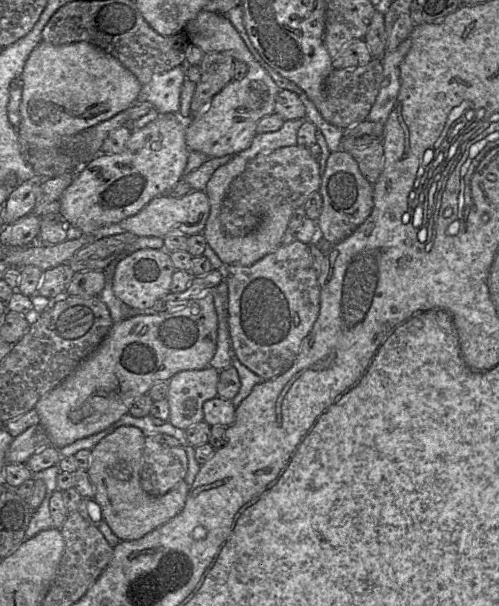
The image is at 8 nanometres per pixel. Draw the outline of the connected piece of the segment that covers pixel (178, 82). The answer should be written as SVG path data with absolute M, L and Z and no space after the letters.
M180 65L167 72L155 74L142 86L137 101L149 101L160 114L177 113L186 69Z

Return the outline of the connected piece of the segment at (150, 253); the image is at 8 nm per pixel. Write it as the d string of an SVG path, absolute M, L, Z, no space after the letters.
M145 248L137 250L118 261L113 276L115 296L130 308L152 309L170 292L172 276L176 271L165 249Z

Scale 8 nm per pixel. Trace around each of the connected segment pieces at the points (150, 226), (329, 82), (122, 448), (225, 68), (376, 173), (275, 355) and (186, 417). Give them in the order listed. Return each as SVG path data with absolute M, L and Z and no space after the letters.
M194 190L181 197L163 194L152 199L137 214L123 219L115 227L142 237L154 236L165 238L172 234L191 236L203 231L209 213L209 199L204 190Z
M374 58L363 66L333 69L323 86L324 100L331 112L330 123L347 129L366 120L379 93L382 76L382 61Z
M118 427L91 449L90 464L86 470L94 488L94 499L103 511L103 519L121 541L139 540L172 520L183 509L189 492L185 480L164 495L150 495L142 488L145 439L138 427Z
M206 53L199 65L201 77L192 98L192 116L202 114L212 98L234 80L234 62L235 59L227 53Z
M364 136L343 137L341 149L349 152L356 160L362 175L374 185L383 170L384 151L382 139Z
M295 240L289 245L282 244L275 251L267 254L252 265L228 265L224 267L224 281L228 286L229 335L233 352L244 366L262 379L273 379L284 373L295 361L303 342L312 330L320 309L320 288L317 276L318 273L314 270L310 259L309 245L298 240Z
M213 367L184 370L169 380L169 423L186 430L204 420L203 405L218 396L220 371Z

